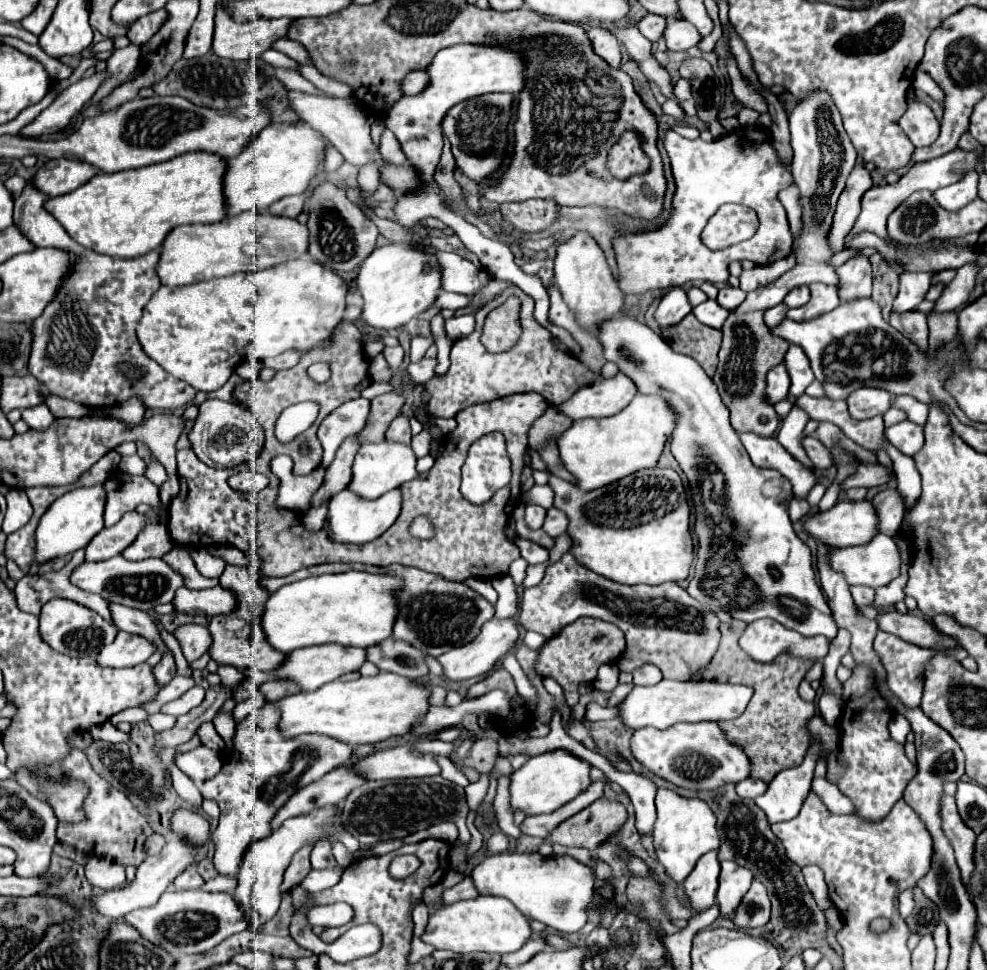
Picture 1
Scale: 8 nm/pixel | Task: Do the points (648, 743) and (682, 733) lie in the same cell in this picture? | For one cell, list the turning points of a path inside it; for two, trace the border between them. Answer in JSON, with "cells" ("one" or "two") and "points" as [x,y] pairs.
{"cells":"one","points":[[665,738]]}

